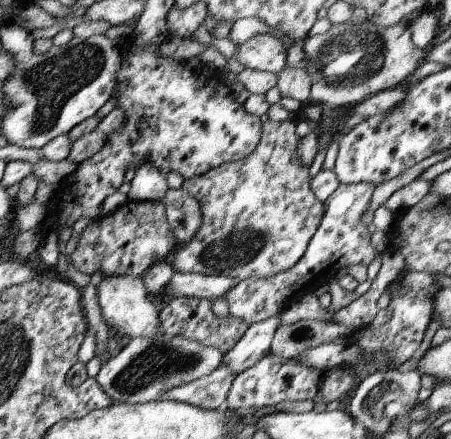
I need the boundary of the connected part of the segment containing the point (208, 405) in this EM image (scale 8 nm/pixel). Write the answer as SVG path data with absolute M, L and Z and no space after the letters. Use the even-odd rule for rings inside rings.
M217 368L211 374L193 380L193 382L185 382L179 384L171 390L167 390L165 400L167 402L179 402L179 404L189 404L195 408L203 408L203 410L217 410L217 408L225 408L225 400L227 400L227 392L231 388L233 382L233 374L227 368Z

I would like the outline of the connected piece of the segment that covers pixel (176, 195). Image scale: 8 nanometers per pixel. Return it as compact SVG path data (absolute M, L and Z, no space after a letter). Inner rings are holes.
M183 188L169 190L161 202L165 204L167 222L177 242L189 244L203 222L203 212L201 212L199 202L193 196L189 196Z

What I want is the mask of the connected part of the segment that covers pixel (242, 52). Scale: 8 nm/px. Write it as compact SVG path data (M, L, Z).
M261 34L261 36L249 38L249 40L245 40L239 46L237 62L241 62L245 66L245 70L271 72L271 74L277 76L287 66L287 42L281 36L277 36L277 34Z

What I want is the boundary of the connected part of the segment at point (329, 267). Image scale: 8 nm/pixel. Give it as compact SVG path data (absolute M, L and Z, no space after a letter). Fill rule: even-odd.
M359 182L359 184L339 184L339 188L323 202L321 222L317 226L317 232L311 236L311 240L307 244L307 250L301 256L301 260L293 268L289 268L289 270L285 270L285 272L281 272L281 274L277 274L273 278L257 280L257 278L251 276L251 278L247 278L243 282L237 282L237 286L233 286L221 298L221 300L227 300L227 314L229 316L237 316L239 320L245 320L247 324L259 324L259 322L265 322L269 318L277 318L283 310L287 310L305 292L307 294L313 294L315 288L321 288L323 284L329 284L343 266L347 266L347 268L353 266L353 264L365 264L367 266L379 254L371 246L371 242L369 242L371 236L367 234L367 226L361 222L361 216L367 212L367 204L369 204L369 198L371 198L373 190L375 190L375 184L367 184L367 182Z

